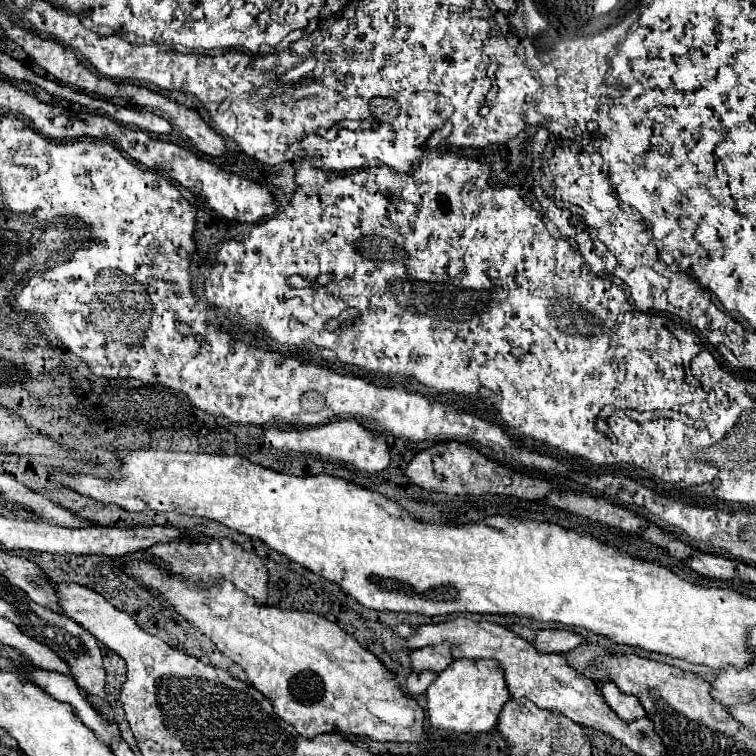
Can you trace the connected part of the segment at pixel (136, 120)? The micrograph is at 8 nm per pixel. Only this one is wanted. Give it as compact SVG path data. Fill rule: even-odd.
M120 107L116 111L114 119L126 127L134 127L134 129L140 129L146 133L156 133L156 135L170 133L170 129L172 129L164 117L150 113L146 109L136 109L136 107Z

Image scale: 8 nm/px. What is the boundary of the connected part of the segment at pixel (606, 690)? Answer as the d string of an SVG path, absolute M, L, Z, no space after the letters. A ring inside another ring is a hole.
M604 681L600 685L602 695L606 699L606 703L612 707L612 711L624 719L624 721L634 721L634 719L642 719L646 717L646 711L642 709L638 697L634 695L626 695L622 691L618 691L618 687L612 681Z

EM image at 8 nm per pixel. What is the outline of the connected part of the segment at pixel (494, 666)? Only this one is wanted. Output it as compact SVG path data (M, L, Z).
M456 659L448 669L438 673L436 681L428 687L428 719L432 729L456 733L486 733L496 727L502 705L510 699L504 681L504 669L498 661L472 661Z

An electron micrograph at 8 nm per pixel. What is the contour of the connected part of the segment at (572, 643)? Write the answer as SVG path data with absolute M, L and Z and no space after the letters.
M542 629L534 641L534 647L542 653L568 653L584 643L584 637L566 629Z

